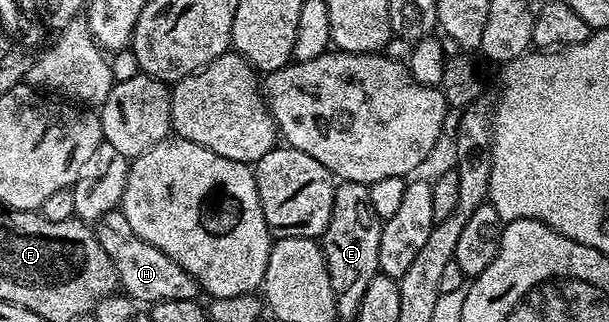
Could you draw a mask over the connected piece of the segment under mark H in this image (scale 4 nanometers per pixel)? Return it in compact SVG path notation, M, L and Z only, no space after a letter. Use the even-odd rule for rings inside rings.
M122 208L110 209L105 215L101 215L101 219L94 222L93 228L97 243L101 243L102 250L109 257L109 263L117 271L119 289L130 297L132 301L140 303L147 303L146 301L152 301L151 303L160 301L194 301L200 296L199 283L193 279L193 275L189 275L189 271L185 271L177 262L171 261L169 255L165 255L160 249L145 243L145 239L137 236L133 231L133 227L129 227L129 219L125 219Z

